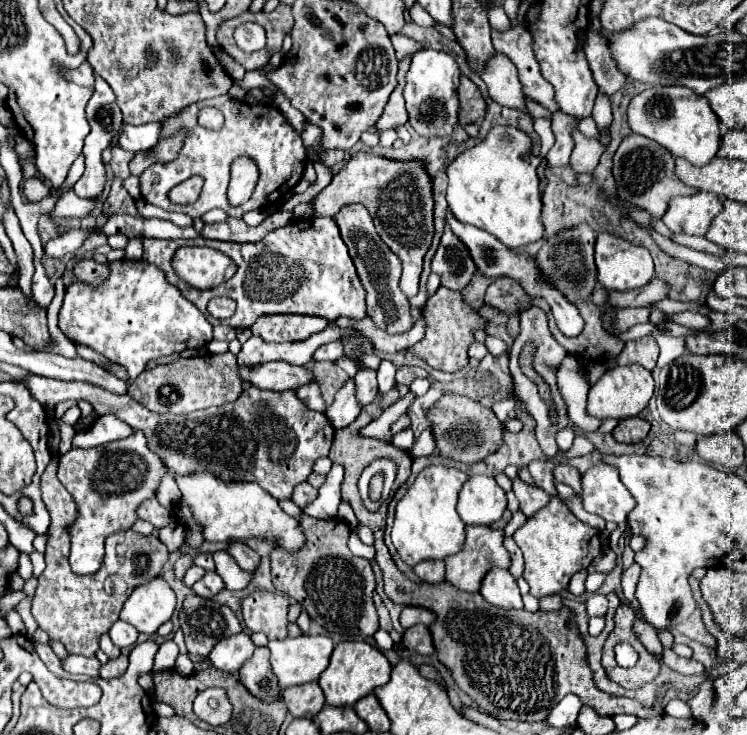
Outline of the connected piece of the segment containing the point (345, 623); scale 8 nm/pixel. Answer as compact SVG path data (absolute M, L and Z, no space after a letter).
M300 516L300 528L306 536L300 552L286 552L274 546L270 554L272 582L278 592L294 598L324 630L348 636L370 638L378 630L378 614L372 602L374 574L366 558L358 558L348 550L350 528L340 518L316 520Z

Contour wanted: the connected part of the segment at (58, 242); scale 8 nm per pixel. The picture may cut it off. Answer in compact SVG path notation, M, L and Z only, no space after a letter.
M94 228L94 230L70 230L66 232L64 236L58 236L54 240L50 240L44 250L48 256L54 256L54 258L60 258L64 254L72 254L74 250L78 250L82 246L82 242L92 234L92 232L100 232L99 228Z

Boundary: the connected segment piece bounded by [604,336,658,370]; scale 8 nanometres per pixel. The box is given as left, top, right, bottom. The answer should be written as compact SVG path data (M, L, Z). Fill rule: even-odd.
M644 336L626 342L626 348L618 356L618 360L614 358L612 362L604 362L604 366L614 368L616 364L640 364L646 370L652 370L656 366L656 360L658 360L658 344L652 336Z

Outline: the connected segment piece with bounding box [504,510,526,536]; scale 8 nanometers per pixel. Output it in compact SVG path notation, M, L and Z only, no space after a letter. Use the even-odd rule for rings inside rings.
M520 510L514 512L514 514L512 514L512 520L510 520L510 522L506 524L506 528L504 528L504 534L506 534L506 536L512 536L524 522L526 522L526 516L524 516Z

